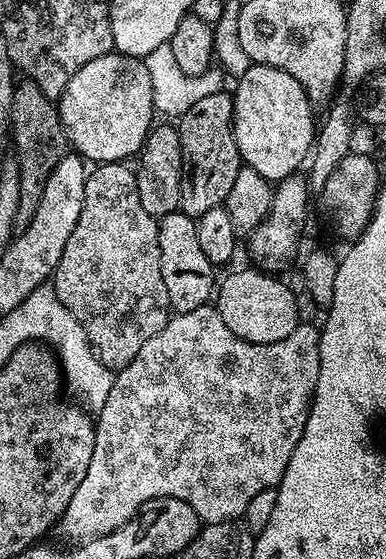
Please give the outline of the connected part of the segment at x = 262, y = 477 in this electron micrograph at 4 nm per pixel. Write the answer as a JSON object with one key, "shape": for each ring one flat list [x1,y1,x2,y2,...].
{"shape":[[207,303,196,307,196,311,188,311,187,313,174,313,171,316,170,322,166,324,160,331,156,331,156,335,152,335,152,339,148,339,148,343,144,343,144,347,140,347,140,355,136,355,136,359,132,359,132,363,128,363,128,367,117,370,114,375,114,382,112,383,112,391,108,391,108,399,104,399,104,407,97,410,96,420,94,422,94,446,92,447,92,463,88,463,88,475,84,475,80,487,76,487,76,495,72,495,72,503,68,503,68,507,64,511,60,522,60,530,66,537,71,537,71,542,81,543,89,541,92,537,99,537,100,535,108,535,112,531,116,531,116,527,124,527,124,523,128,523,138,513,144,503,148,503,153,497,171,497,172,499,180,499,184,503,188,503,188,507,192,507,192,511,196,511,199,522,213,523,215,521,232,521,241,518,245,514,248,503,255,499,256,495,260,495,265,489,273,489,280,483,280,479,284,475,284,471,288,467,288,459,292,459,292,451,296,451,296,443,300,443,300,435,304,435,304,423,308,419,308,411,310,404,314,398,316,391,316,379,320,375,320,339,318,334,320,332,319,326,306,325,306,323,299,323,294,331,287,338,280,339,279,342,274,343,252,343,246,342,242,338,238,338,228,329,227,324,220,317,215,306]]}

